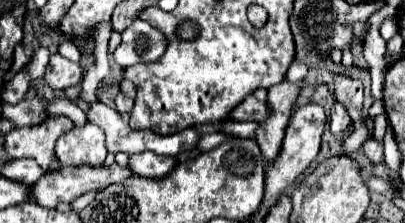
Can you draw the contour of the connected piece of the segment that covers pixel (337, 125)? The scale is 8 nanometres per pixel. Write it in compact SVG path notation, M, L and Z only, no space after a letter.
M334 103L330 111L330 129L332 133L344 133L352 125L352 119L348 115L348 109L342 103Z

